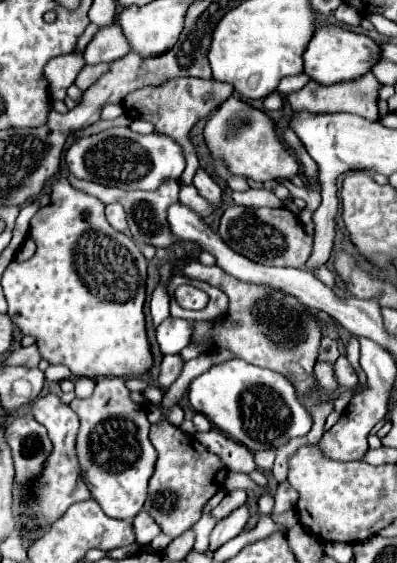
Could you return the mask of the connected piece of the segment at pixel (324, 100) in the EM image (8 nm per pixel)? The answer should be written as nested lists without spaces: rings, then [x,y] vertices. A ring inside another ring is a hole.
[[[366,73],[364,77],[356,79],[356,81],[348,81],[348,83],[338,83],[338,85],[320,85],[316,81],[310,81],[306,87],[302,87],[296,93],[286,95],[286,101],[290,103],[292,111],[310,111],[310,113],[340,113],[340,111],[348,111],[348,113],[356,113],[368,121],[376,121],[378,119],[378,79],[372,73]]]

